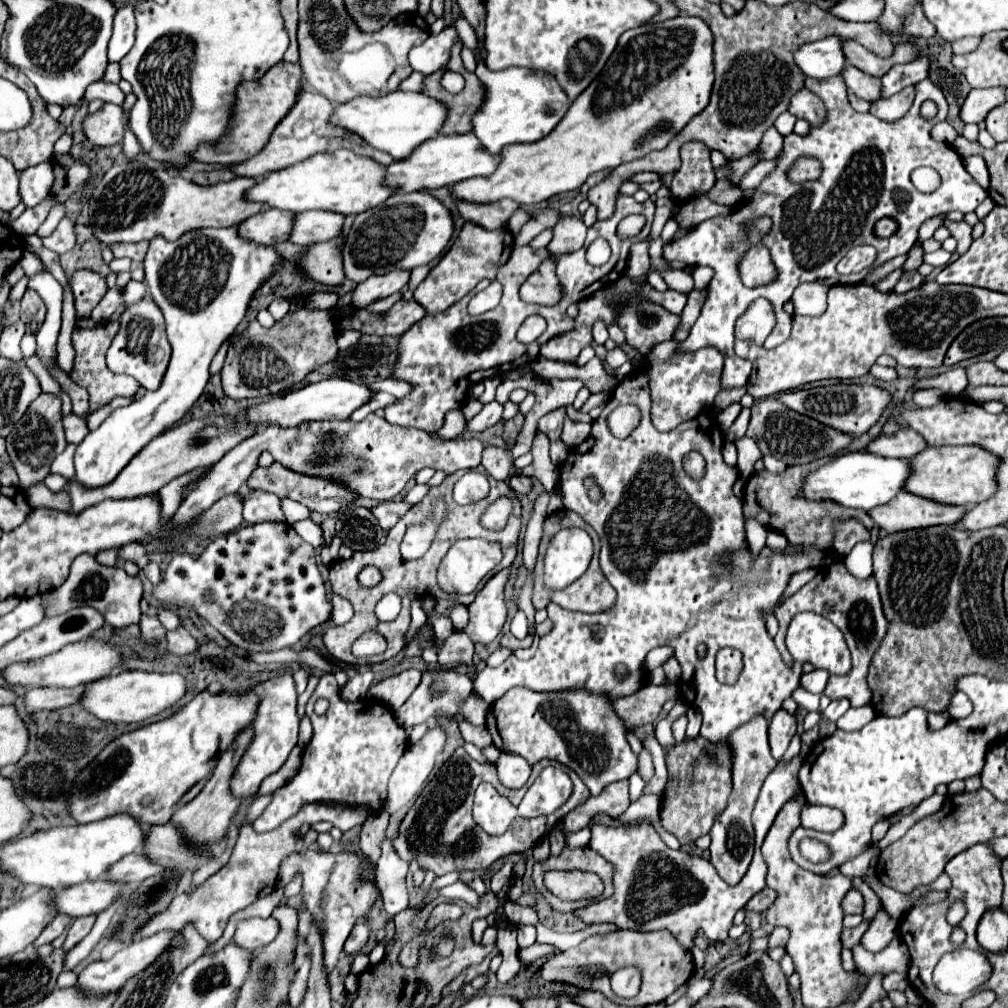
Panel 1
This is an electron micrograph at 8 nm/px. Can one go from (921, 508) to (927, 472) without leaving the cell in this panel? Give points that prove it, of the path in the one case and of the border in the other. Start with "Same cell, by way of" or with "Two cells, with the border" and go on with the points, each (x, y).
Two cells, with the border (903, 491), (920, 496), (920, 498), (927, 498), (932, 502), (967, 507)

